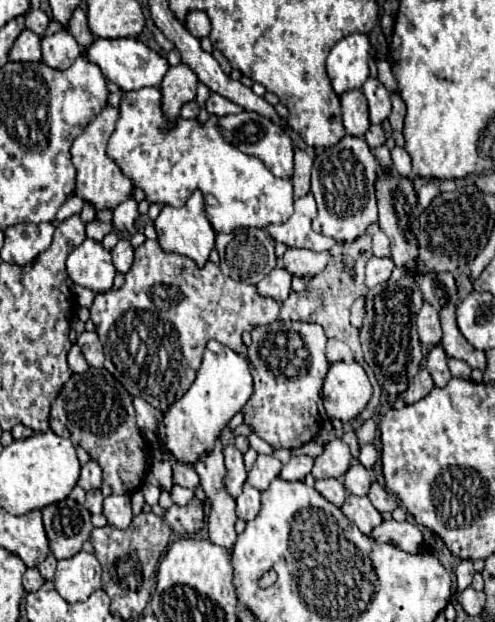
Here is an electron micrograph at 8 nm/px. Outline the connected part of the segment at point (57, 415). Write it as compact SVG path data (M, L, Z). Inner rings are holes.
M89 367L83 375L73 373L51 403L49 425L59 437L67 437L73 445L83 447L103 469L103 497L131 495L143 485L143 475L149 471L149 445L135 425L131 395L121 383L117 383L117 379L113 379L113 375L109 375L107 369Z

